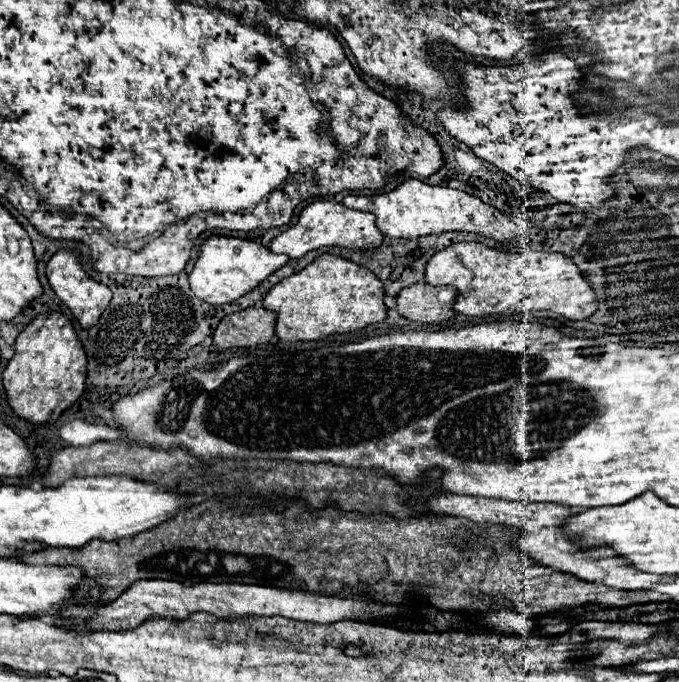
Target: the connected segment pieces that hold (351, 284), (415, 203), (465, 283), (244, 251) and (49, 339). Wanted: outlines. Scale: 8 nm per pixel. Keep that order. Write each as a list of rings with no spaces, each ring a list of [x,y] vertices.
[[[324,253],[300,273],[290,275],[276,283],[264,297],[262,305],[278,315],[276,337],[280,341],[318,341],[336,333],[352,333],[364,329],[370,323],[380,323],[386,319],[384,289],[380,279],[364,267]]]
[[[408,179],[398,189],[384,195],[374,195],[374,197],[346,195],[342,203],[350,209],[376,213],[376,227],[380,229],[382,235],[388,237],[416,239],[432,233],[440,235],[444,231],[468,231],[504,243],[520,233],[520,227],[510,217],[500,213],[496,207],[482,203],[478,197],[450,187],[440,187],[440,185],[434,187],[420,179]]]
[[[454,243],[438,251],[426,265],[424,281],[428,285],[452,285],[458,295],[454,311],[462,315],[498,315],[554,311],[568,321],[588,319],[596,311],[596,293],[580,275],[578,267],[560,253],[522,251],[504,253],[484,243]]]
[[[214,235],[204,241],[200,247],[200,257],[190,273],[190,287],[192,291],[210,305],[224,305],[240,299],[248,291],[252,291],[258,283],[262,283],[268,275],[272,275],[276,269],[288,263],[290,257],[276,255],[268,247],[238,239],[238,237],[220,237]]]
[[[58,311],[48,315],[38,315],[16,339],[16,355],[8,361],[4,369],[4,389],[8,395],[8,403],[12,411],[34,425],[48,425],[50,417],[52,421],[58,419],[68,407],[72,407],[78,397],[84,393],[86,383],[86,355],[84,349],[76,337],[76,331],[72,323]]]

